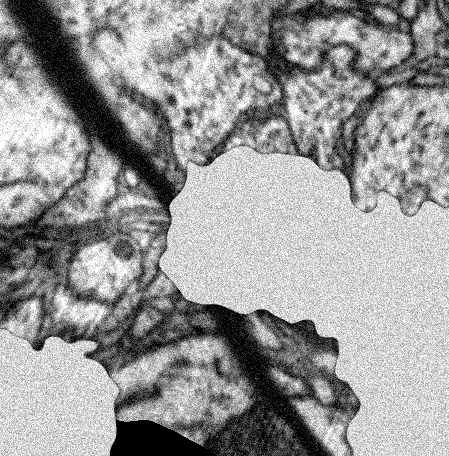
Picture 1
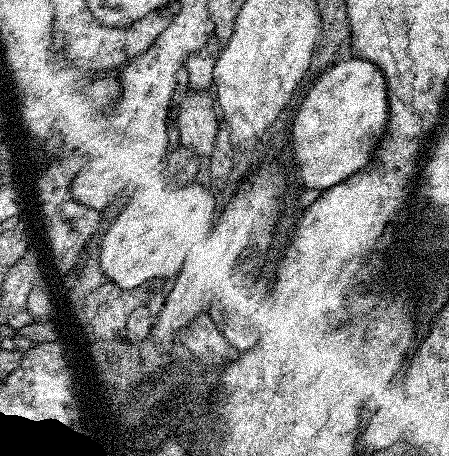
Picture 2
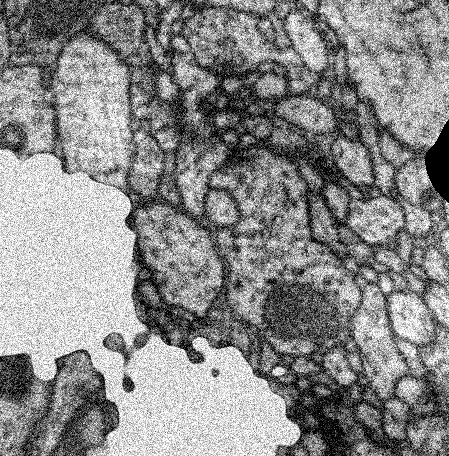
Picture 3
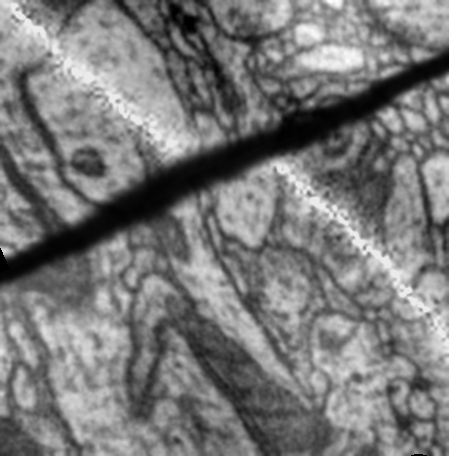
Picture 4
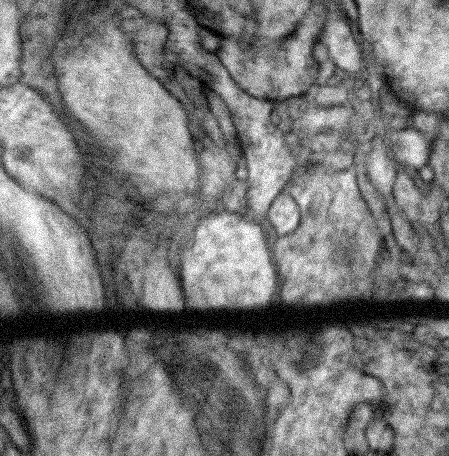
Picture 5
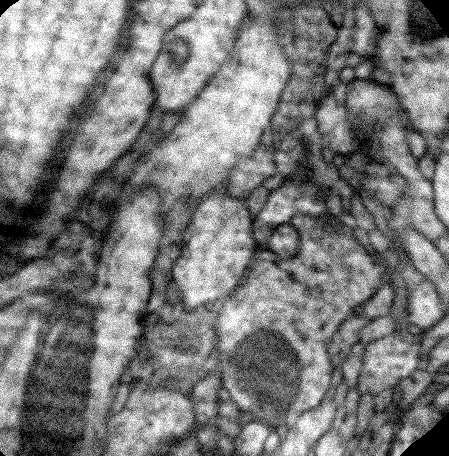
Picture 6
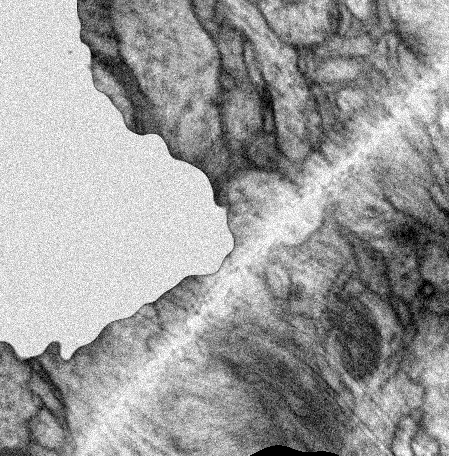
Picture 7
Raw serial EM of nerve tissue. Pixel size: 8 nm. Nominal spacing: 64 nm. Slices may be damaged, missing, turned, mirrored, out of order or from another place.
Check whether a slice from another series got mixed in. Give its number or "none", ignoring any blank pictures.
1

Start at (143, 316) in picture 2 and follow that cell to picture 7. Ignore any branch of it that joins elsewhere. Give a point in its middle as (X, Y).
(276, 275)

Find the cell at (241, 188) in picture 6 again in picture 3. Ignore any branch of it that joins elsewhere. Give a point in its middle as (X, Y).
(147, 169)

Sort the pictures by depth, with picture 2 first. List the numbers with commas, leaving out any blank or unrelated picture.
2, 7, 5, 4, 3, 6

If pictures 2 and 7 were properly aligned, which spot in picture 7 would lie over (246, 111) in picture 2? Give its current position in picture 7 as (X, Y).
(186, 96)

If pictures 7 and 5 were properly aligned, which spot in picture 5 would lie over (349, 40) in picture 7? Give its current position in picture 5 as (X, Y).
(329, 89)

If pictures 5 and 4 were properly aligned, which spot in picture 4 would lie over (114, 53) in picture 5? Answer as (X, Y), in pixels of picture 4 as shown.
(110, 7)

